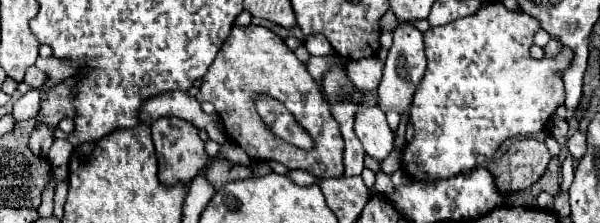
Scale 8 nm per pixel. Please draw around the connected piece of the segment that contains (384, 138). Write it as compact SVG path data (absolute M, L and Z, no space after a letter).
M362 105L358 121L354 121L354 133L362 141L366 155L378 161L382 161L394 149L394 133L378 105Z

